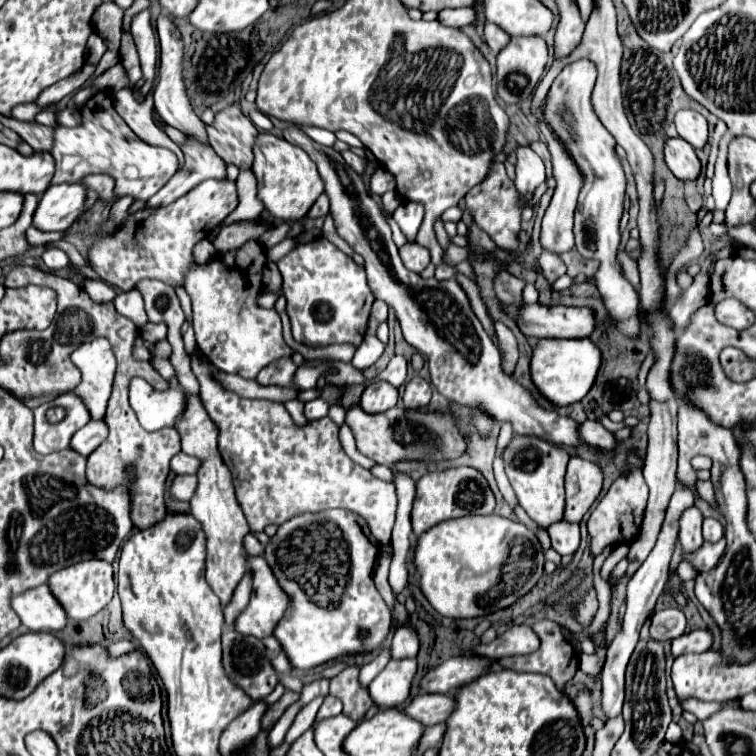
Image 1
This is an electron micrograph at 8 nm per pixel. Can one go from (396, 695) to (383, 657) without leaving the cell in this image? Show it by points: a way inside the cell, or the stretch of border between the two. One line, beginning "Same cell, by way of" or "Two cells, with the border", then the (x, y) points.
Two cells, with the border (367, 687), (370, 685), (370, 682), (372, 682), (372, 680), (376, 678), (376, 676), (386, 667), (386, 664), (388, 664), (388, 662), (391, 660)

